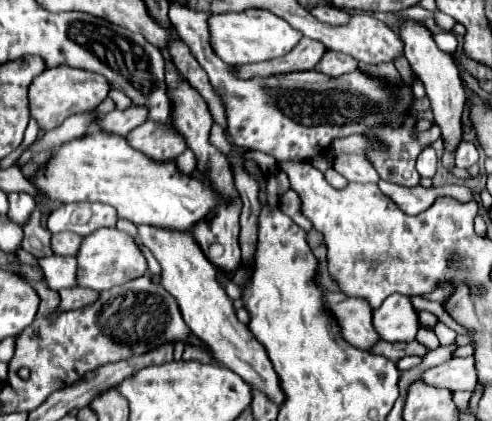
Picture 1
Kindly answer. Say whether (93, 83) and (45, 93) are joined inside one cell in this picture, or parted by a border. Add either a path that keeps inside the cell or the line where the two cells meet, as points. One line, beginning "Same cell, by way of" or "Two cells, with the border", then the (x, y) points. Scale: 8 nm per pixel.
Same cell, by way of (70, 96)

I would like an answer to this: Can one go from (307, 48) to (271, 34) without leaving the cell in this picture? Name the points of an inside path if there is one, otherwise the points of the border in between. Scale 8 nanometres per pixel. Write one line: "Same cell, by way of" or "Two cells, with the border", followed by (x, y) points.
Two cells, with the border (237, 68), (285, 57), (285, 54), (291, 52), (304, 37)

